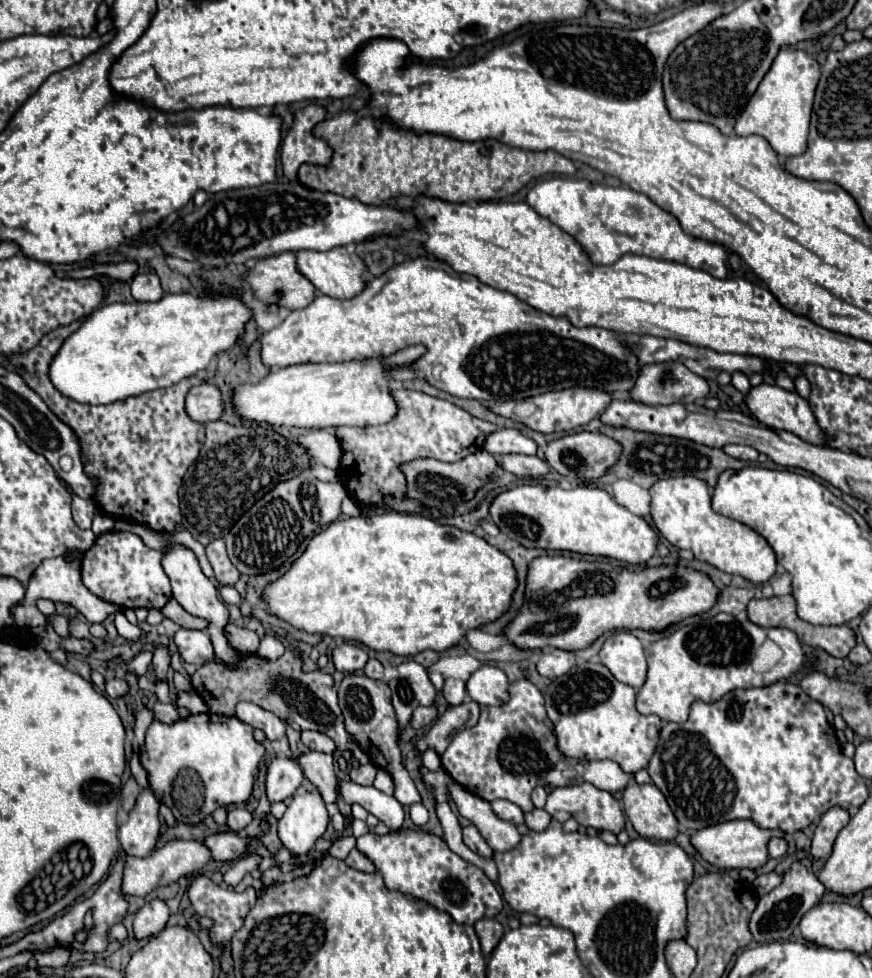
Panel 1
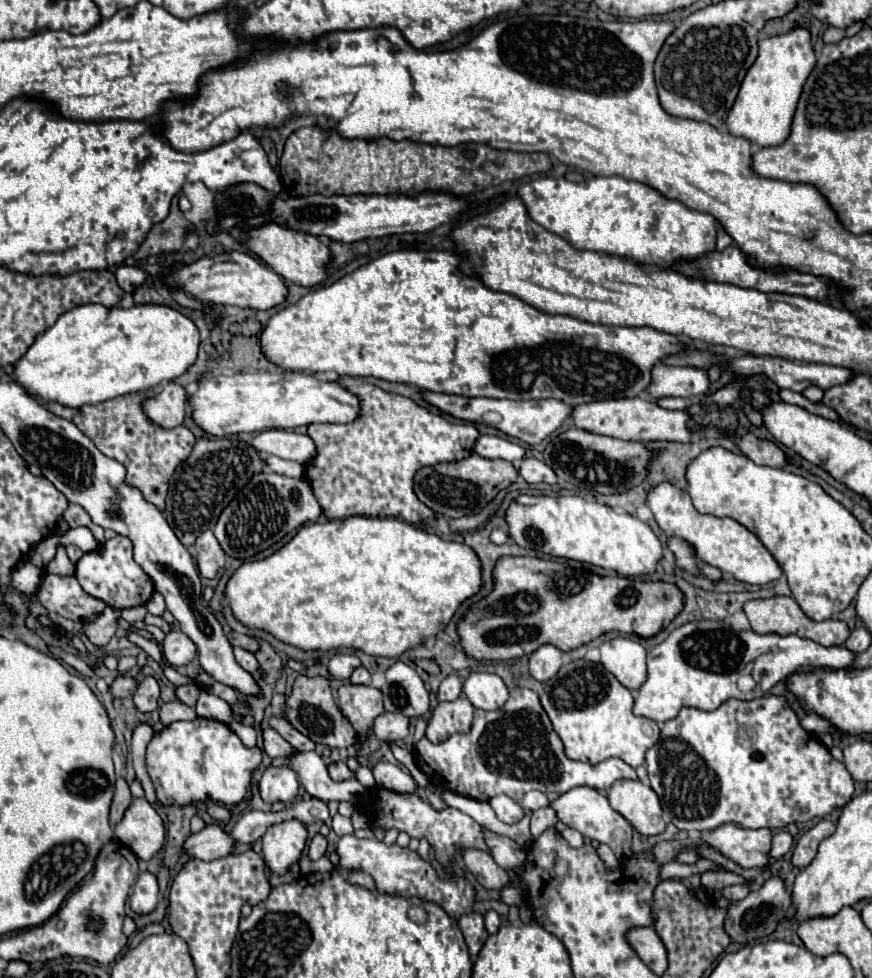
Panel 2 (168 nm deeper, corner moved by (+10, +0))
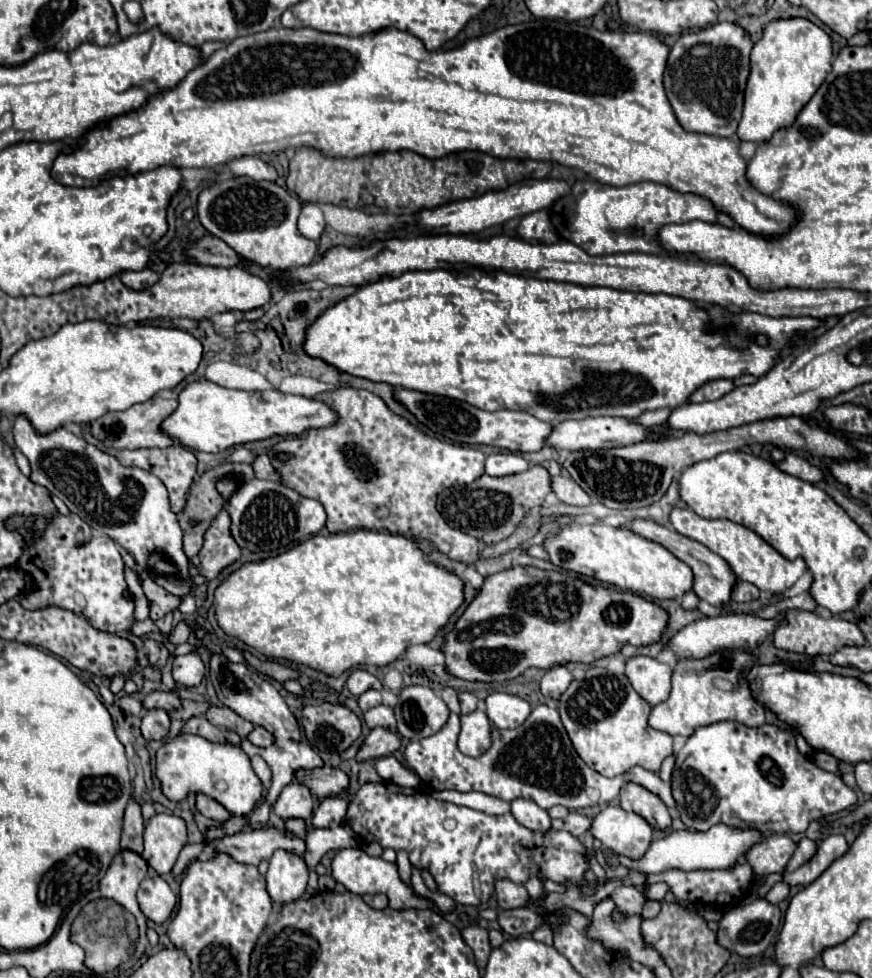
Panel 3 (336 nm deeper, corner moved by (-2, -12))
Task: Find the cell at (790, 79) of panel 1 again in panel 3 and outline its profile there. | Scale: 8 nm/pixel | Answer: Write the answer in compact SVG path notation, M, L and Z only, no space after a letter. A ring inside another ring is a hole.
M804 18L770 22L764 28L762 40L758 40L752 48L752 70L744 94L744 112L738 124L738 138L744 142L762 144L764 140L768 140L768 136L772 136L772 132L788 128L788 124L796 120L796 112L800 112L800 108L808 104L808 100L816 94L816 88L820 88L830 70L832 70L832 40L822 28Z

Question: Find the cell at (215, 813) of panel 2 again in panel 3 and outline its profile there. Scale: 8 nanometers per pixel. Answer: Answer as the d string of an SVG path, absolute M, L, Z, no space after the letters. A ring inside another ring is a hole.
M198 794L196 796L196 810L200 814L204 814L206 818L214 820L214 822L226 822L226 820L230 820L230 812L222 804L218 804L214 798L206 796L206 794Z

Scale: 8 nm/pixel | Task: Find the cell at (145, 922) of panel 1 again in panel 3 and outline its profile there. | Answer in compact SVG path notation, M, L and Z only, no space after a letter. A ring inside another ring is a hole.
M154 876L154 878L146 878L140 884L138 904L140 904L142 914L148 920L162 924L170 918L174 904L176 904L176 896L174 896L172 888L160 876Z

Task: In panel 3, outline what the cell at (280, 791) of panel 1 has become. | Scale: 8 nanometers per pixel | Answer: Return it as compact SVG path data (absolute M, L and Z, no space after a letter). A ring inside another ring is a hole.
M300 782L288 784L280 792L280 796L274 804L274 812L284 820L288 820L288 818L310 818L312 808L314 808L312 792L308 792L308 788L304 788L304 784L300 784Z

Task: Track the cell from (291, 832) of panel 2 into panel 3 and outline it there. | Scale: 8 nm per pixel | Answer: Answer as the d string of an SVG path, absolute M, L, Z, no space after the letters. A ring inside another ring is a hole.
M276 850L270 858L270 868L266 874L268 894L274 902L292 902L300 898L306 890L308 866L302 856L288 850Z

